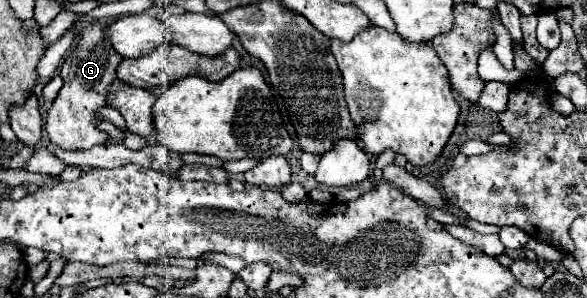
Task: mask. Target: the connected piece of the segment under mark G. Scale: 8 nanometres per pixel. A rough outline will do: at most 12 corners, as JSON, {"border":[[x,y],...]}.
{"border":[[84,30],[64,60],[64,86],[46,112],[46,136],[88,150],[120,54],[104,30]]}

